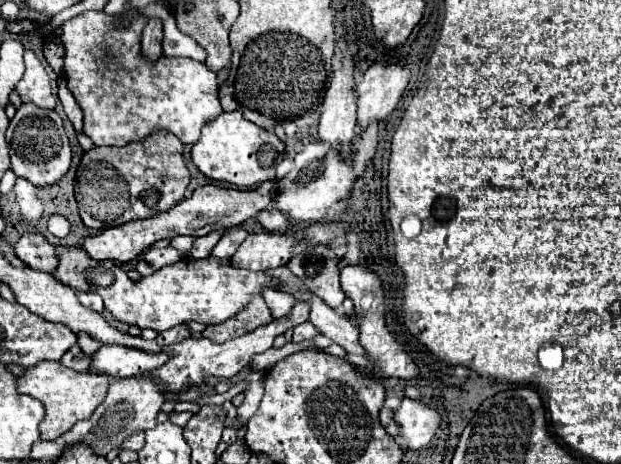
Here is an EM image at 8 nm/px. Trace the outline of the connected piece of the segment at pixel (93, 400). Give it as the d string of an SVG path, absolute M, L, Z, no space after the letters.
M40 361L28 367L24 375L18 377L16 391L22 395L30 395L44 405L46 415L40 423L40 439L54 441L56 437L68 433L76 421L88 419L94 413L96 405L104 401L104 393L108 391L108 377L96 373L76 373L56 361Z

